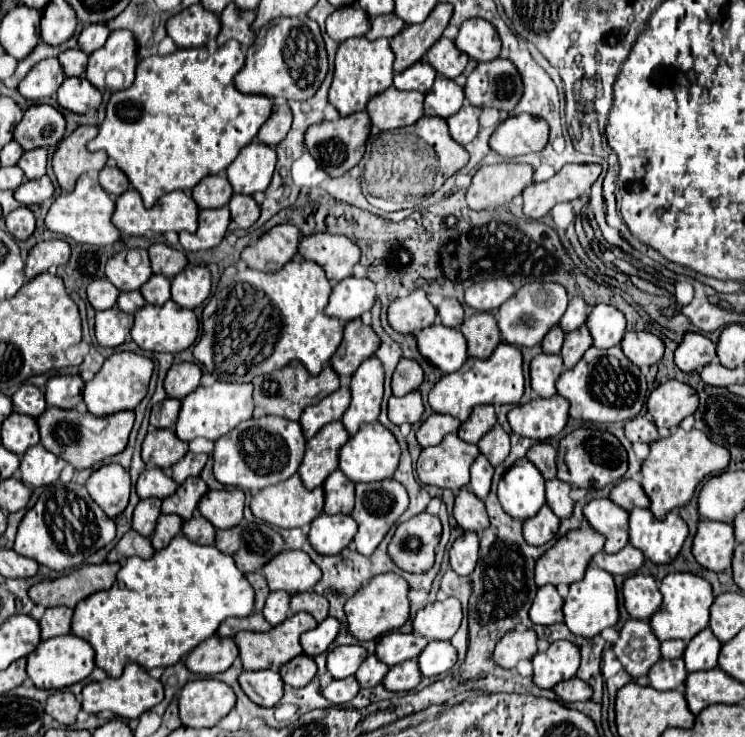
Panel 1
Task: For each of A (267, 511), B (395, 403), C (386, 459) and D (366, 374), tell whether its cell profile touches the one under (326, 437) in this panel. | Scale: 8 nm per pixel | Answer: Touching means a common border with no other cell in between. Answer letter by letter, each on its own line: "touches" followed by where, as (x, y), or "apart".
A: touches (303, 483)
B: apart
C: touches (339, 451)
D: touches (345, 428)

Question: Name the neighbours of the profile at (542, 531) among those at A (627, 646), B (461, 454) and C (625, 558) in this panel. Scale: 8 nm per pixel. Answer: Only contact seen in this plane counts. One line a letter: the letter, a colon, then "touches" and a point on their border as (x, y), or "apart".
A: apart
B: apart
C: apart

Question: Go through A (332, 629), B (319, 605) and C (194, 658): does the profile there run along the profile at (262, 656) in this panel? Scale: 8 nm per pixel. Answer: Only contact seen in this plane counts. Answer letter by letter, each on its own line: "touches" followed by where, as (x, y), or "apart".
A: touches (302, 634)
B: touches (309, 614)
C: touches (237, 646)

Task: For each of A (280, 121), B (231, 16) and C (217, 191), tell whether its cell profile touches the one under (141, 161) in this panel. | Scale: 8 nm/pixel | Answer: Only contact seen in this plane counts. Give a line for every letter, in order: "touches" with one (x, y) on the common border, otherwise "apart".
A: touches (265, 121)
B: touches (235, 40)
C: touches (205, 177)

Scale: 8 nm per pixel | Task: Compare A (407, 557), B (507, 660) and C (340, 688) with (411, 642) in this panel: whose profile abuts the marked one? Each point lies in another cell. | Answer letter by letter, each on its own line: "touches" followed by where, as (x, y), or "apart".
A: apart
B: apart
C: apart

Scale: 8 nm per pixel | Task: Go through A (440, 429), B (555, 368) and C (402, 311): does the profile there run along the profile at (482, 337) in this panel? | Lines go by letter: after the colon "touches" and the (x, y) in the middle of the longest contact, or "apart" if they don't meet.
A: apart
B: apart
C: apart

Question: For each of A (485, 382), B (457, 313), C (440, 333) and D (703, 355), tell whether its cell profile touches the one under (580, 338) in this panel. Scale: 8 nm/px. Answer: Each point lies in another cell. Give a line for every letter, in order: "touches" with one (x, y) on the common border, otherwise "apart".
A: apart
B: apart
C: apart
D: apart

